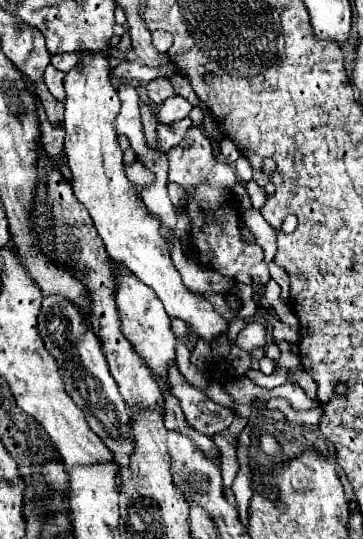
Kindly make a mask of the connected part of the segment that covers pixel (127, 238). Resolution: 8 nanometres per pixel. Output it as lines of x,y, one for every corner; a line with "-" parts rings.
85,52
79,62
65,72
65,154
73,174
71,186
75,198
89,210
107,254
133,272
143,284
155,290
169,318
179,318
209,346
217,336
227,334
229,322
215,312
213,304
201,294
191,292
173,266
169,246
161,236
159,222
149,214
137,196
135,186
125,176
123,152
117,142
115,118
121,102
111,84
111,66
107,56

